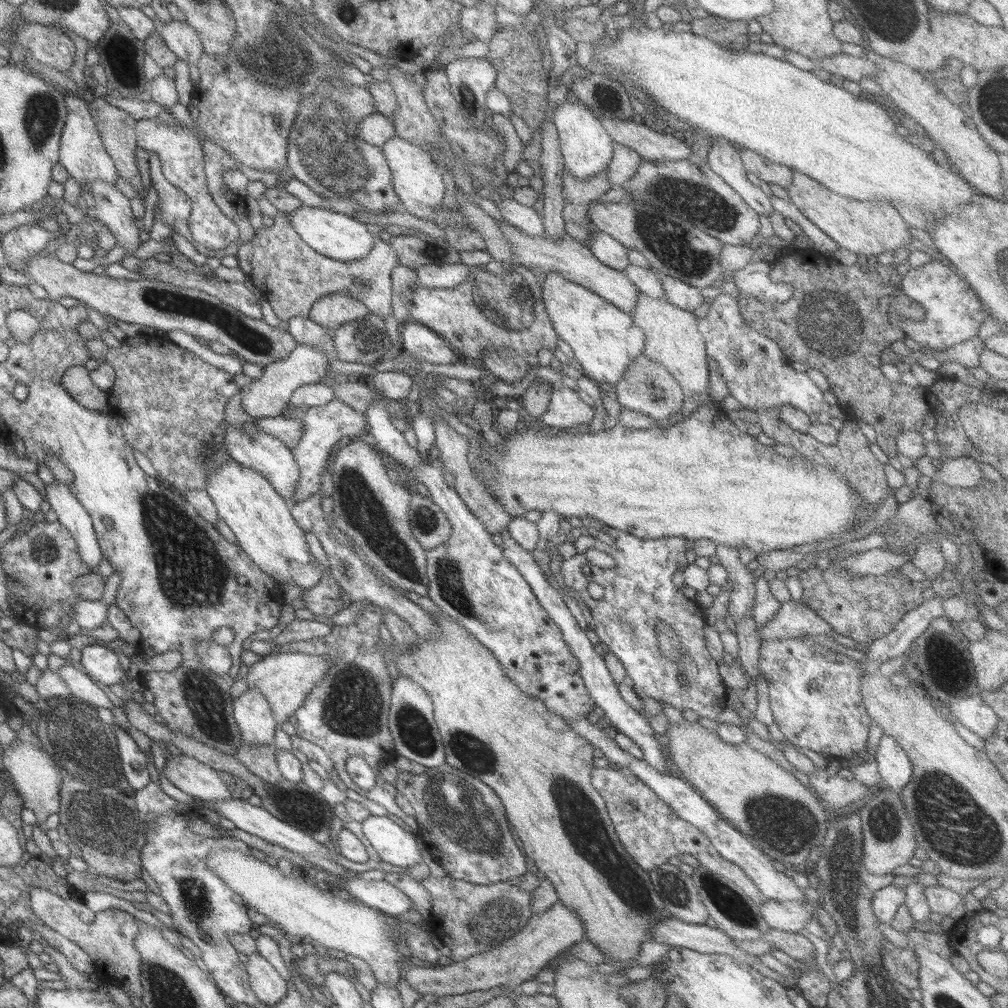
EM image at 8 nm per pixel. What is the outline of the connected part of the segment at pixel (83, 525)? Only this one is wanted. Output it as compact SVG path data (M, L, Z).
M51 480L45 484L45 500L55 512L57 521L75 541L78 557L87 565L86 576L95 576L102 554L87 511L77 502L69 485Z

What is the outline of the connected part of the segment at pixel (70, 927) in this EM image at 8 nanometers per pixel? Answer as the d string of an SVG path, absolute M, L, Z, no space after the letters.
M39 886L30 887L28 903L33 914L45 923L47 927L56 931L67 940L76 944L93 961L94 974L109 986L121 988L127 997L141 998L142 988L139 977L139 953L133 941L138 933L138 924L134 917L116 908L104 909L94 913L93 921L83 923L73 910L52 890L42 889Z

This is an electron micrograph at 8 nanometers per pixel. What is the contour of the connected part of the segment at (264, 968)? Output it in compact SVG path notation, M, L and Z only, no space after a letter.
M257 953L250 954L244 963L248 985L259 1002L273 1006L284 997L287 982L261 957Z

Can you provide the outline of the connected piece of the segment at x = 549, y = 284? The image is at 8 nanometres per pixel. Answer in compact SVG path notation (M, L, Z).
M546 274L541 298L556 338L569 346L583 374L596 383L615 385L627 365L641 355L645 338L640 328L634 325L630 315L599 295L568 282L559 274Z

